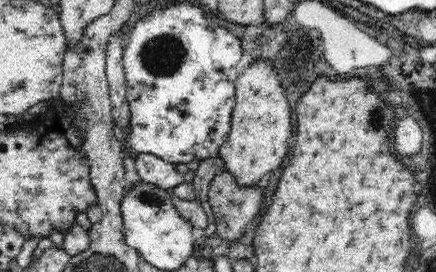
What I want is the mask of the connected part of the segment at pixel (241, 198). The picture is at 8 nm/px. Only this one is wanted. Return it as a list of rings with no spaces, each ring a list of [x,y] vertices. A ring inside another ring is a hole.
[[[226,171],[217,175],[209,183],[207,198],[215,215],[215,234],[227,240],[243,236],[249,222],[261,210],[263,194],[258,185],[241,188]]]

